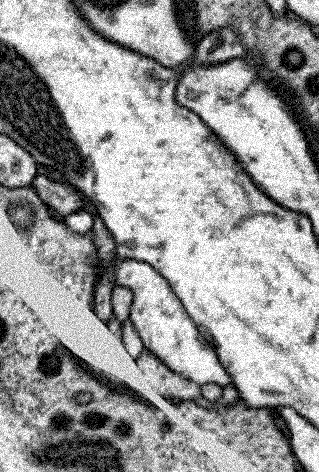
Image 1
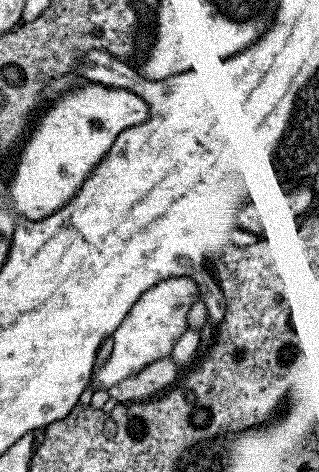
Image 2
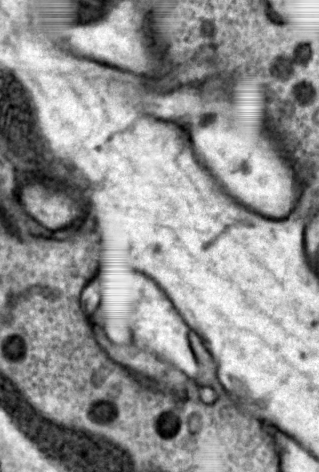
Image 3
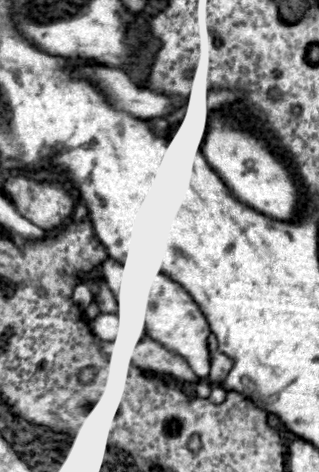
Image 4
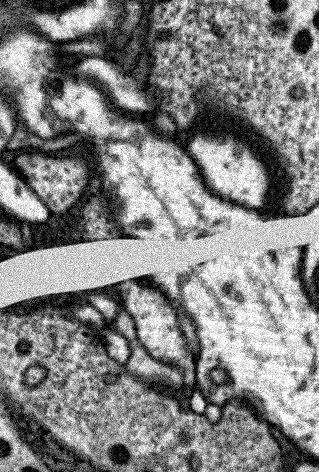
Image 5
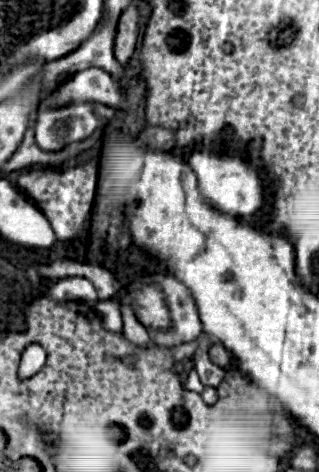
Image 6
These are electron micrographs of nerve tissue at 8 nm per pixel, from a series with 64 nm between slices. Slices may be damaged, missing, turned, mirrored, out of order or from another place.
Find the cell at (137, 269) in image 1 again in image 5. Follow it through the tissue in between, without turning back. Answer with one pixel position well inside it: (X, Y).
(156, 324)

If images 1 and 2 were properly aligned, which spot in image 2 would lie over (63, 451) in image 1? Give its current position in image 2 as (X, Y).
(224, 444)

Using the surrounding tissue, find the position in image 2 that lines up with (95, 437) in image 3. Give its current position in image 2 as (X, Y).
(206, 442)

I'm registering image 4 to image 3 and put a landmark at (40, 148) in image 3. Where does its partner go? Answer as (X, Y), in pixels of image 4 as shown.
(22, 145)

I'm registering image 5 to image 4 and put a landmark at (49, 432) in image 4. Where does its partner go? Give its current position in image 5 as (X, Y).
(78, 452)

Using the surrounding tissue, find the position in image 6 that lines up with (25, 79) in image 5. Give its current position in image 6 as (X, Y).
(29, 99)

